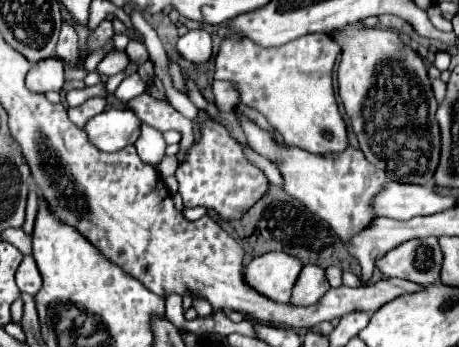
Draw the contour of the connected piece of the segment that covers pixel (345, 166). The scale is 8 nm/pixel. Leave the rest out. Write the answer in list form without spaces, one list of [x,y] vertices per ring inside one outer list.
[[[241,116],[237,118],[245,130],[249,146],[261,156],[277,160],[277,168],[281,170],[285,180],[285,192],[297,198],[301,204],[305,204],[311,214],[317,214],[319,218],[329,222],[329,226],[335,230],[335,234],[343,242],[347,242],[355,234],[361,234],[365,228],[373,224],[373,220],[377,218],[373,210],[373,200],[389,180],[383,170],[377,170],[371,162],[367,162],[361,150],[355,150],[353,146],[349,146],[345,154],[337,154],[333,158],[321,158],[321,156],[303,152],[295,146],[289,150],[277,150],[277,146],[269,142],[269,134],[265,134],[265,130],[257,130],[253,122],[245,122],[245,118]]]

